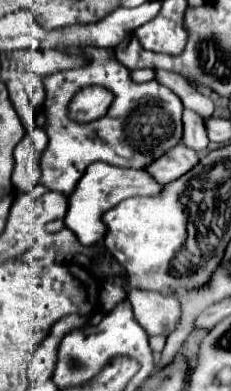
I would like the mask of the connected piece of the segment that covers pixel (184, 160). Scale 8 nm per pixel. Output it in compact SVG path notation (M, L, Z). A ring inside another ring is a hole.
M176 145L172 149L168 149L168 153L164 153L164 157L158 157L156 161L152 161L152 165L148 165L148 171L160 185L174 181L176 177L182 177L184 173L188 173L196 163L198 163L198 153L192 149L186 149L184 145Z

